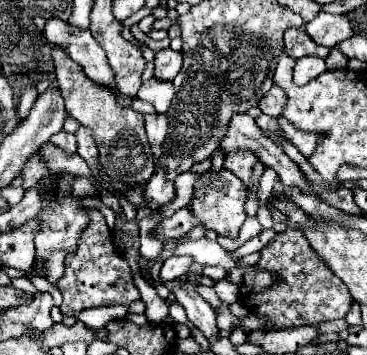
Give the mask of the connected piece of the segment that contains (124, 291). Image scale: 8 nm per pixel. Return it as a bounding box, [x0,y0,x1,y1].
[57,210,139,316]

